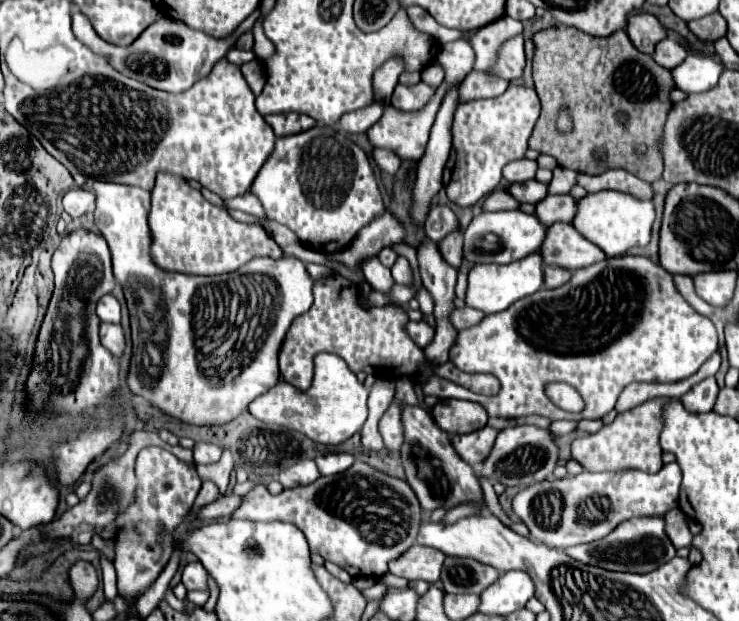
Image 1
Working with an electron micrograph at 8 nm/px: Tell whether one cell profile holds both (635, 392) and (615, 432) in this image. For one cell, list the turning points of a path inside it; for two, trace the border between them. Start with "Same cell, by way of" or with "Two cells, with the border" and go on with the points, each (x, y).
Two cells, with the border (618, 413), (623, 413), (634, 409), (634, 407), (639, 407), (640, 405), (642, 405), (642, 403), (645, 403), (650, 399), (670, 399)

